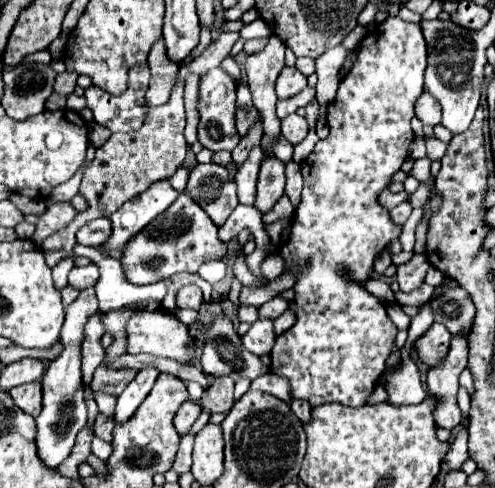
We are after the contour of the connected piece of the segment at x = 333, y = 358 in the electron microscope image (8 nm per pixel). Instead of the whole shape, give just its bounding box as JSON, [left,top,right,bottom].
[270,16,426,408]

